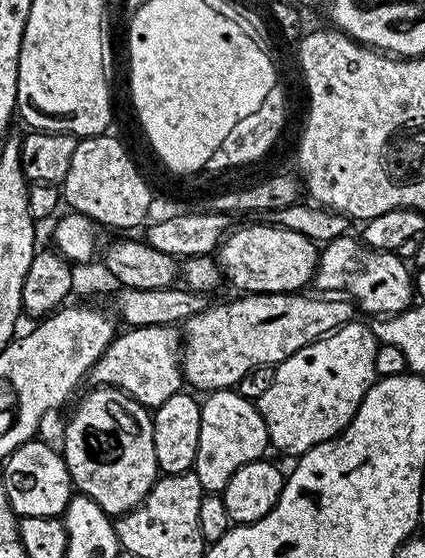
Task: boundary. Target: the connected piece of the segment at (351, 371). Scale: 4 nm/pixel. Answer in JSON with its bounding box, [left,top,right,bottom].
[255,321,378,457]

